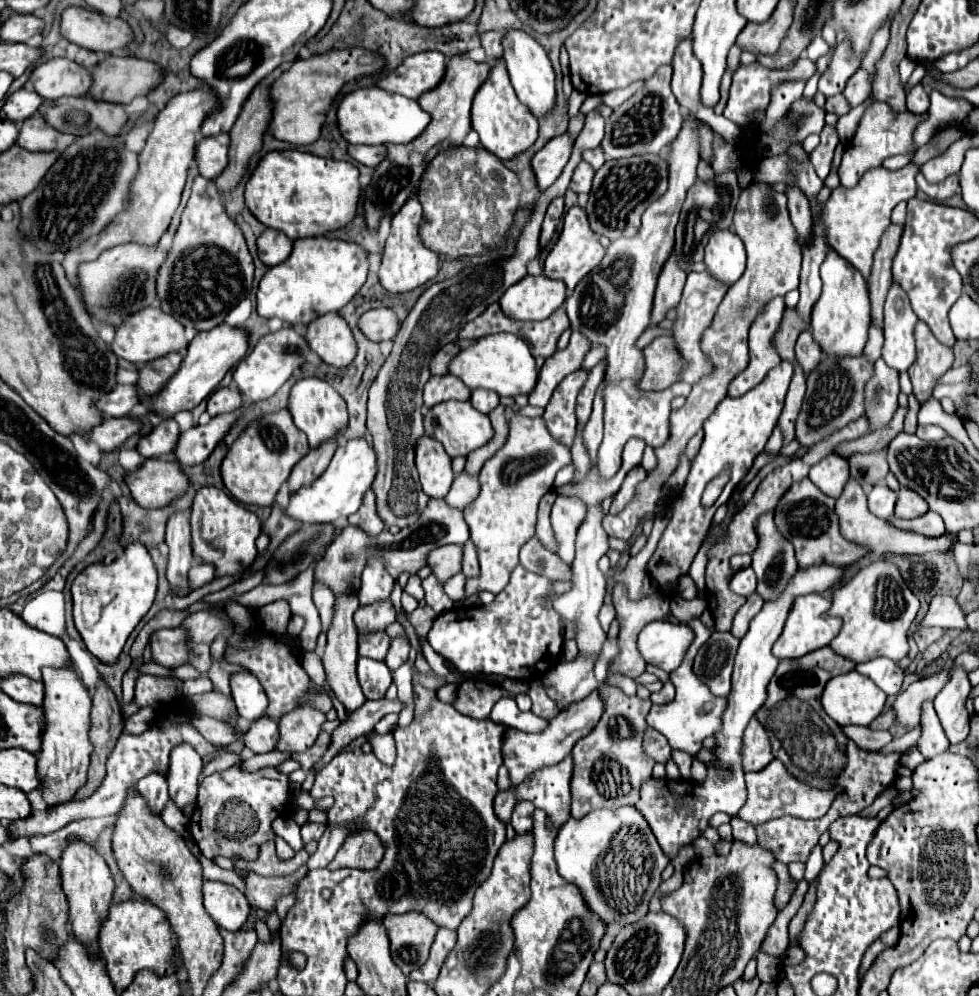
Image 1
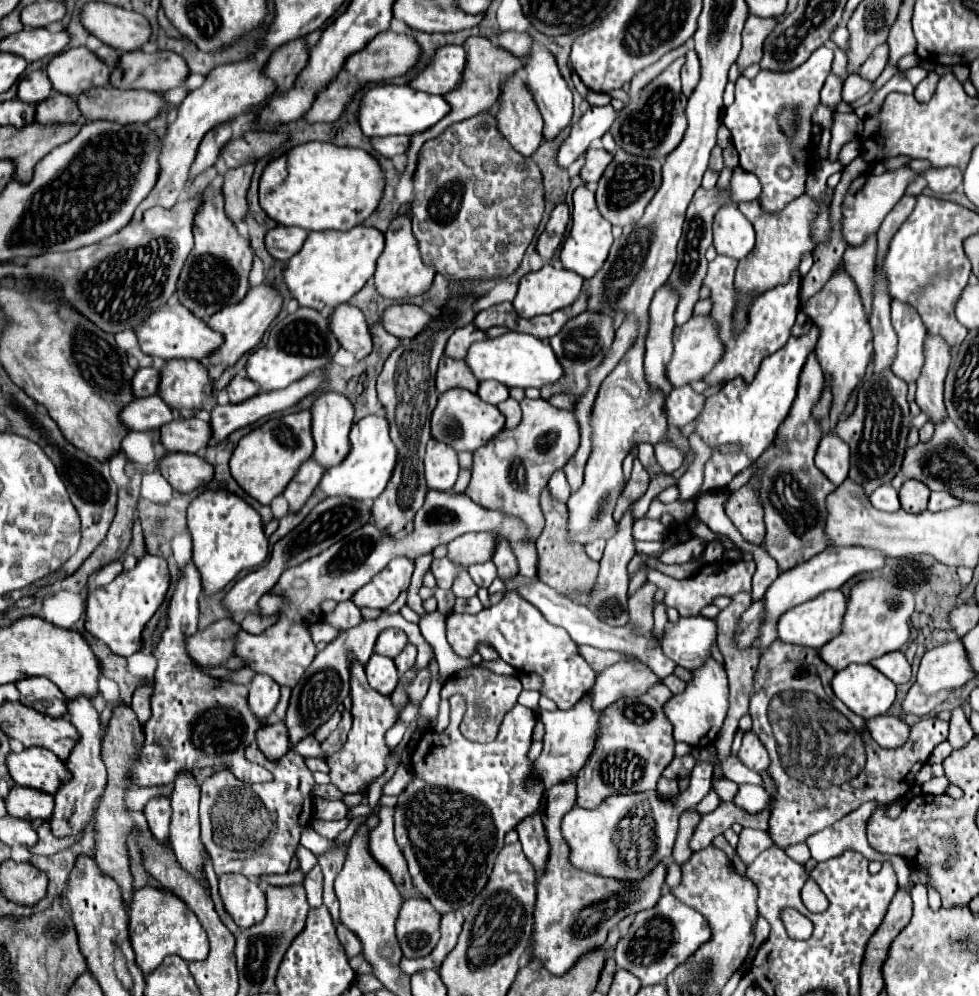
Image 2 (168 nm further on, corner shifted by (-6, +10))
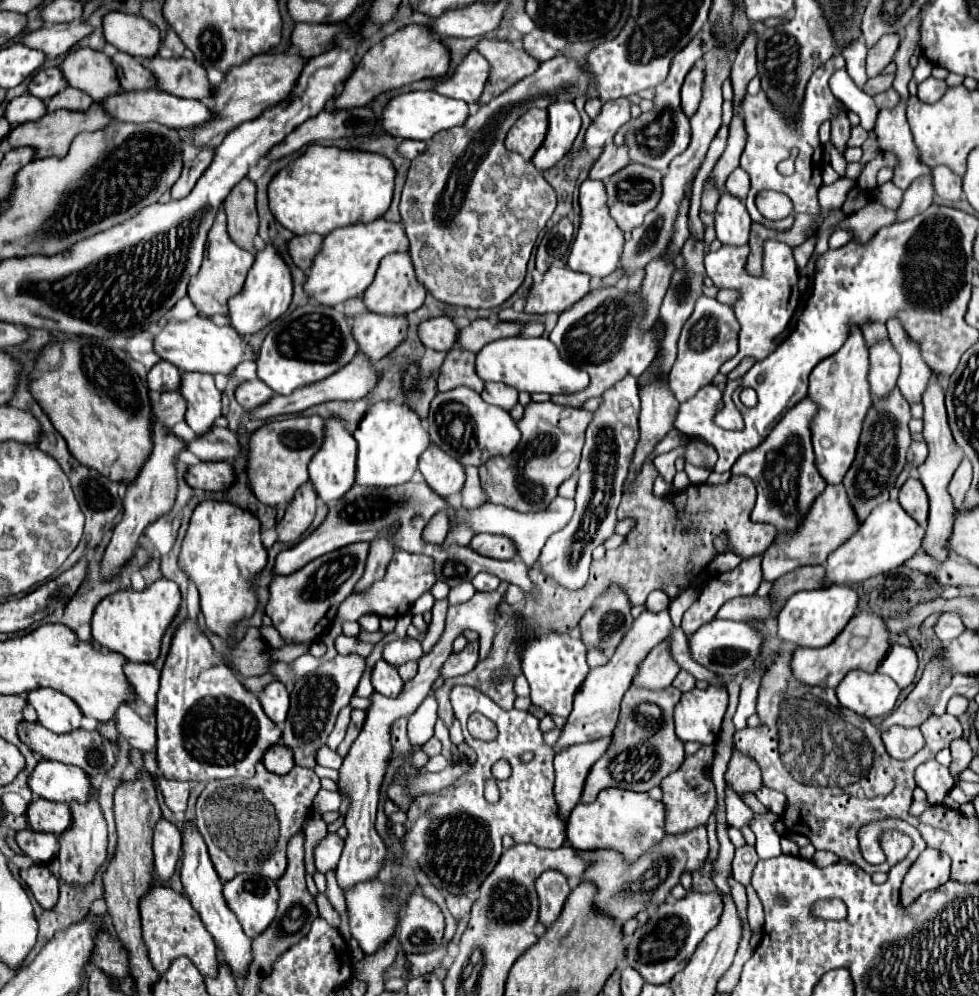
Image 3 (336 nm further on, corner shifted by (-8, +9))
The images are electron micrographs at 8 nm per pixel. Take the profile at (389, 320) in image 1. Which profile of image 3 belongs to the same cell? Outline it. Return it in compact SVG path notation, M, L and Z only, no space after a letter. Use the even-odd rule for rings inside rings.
M444 315L424 321L418 329L418 335L426 347L436 351L448 353L458 345L458 327L450 317Z

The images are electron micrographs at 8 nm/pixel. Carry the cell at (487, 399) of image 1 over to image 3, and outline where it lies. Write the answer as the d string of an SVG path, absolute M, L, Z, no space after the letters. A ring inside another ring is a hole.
M486 383L484 391L482 391L482 399L490 405L498 405L498 407L510 411L518 403L518 391L504 383Z

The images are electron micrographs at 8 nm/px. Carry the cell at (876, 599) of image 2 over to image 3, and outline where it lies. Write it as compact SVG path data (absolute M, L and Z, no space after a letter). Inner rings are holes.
M860 611L856 617L852 617L852 621L844 627L844 633L840 633L840 637L836 637L832 645L826 645L820 649L796 647L790 659L790 671L794 679L802 685L836 689L848 671L854 671L854 669L862 669L866 673L876 671L876 667L880 665L880 661L886 657L888 651L890 651L890 645L888 645L888 629L884 619L876 613Z

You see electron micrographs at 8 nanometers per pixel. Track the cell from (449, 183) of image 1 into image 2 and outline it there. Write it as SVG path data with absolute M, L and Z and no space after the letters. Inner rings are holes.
M496 106L484 114L452 124L438 138L424 142L418 170L412 178L414 200L410 204L410 216L422 260L452 280L512 274L518 268L544 212L540 170L530 158L520 156L518 152L512 154L508 140L496 130L494 112Z

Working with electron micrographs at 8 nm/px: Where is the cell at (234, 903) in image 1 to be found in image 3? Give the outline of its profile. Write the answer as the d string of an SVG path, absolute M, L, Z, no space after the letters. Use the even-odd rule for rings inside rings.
M240 873L224 885L224 899L226 899L226 905L230 907L230 911L238 917L244 933L250 939L254 939L272 923L276 909L278 909L280 893L278 893L278 887L272 879L268 879L260 873Z

